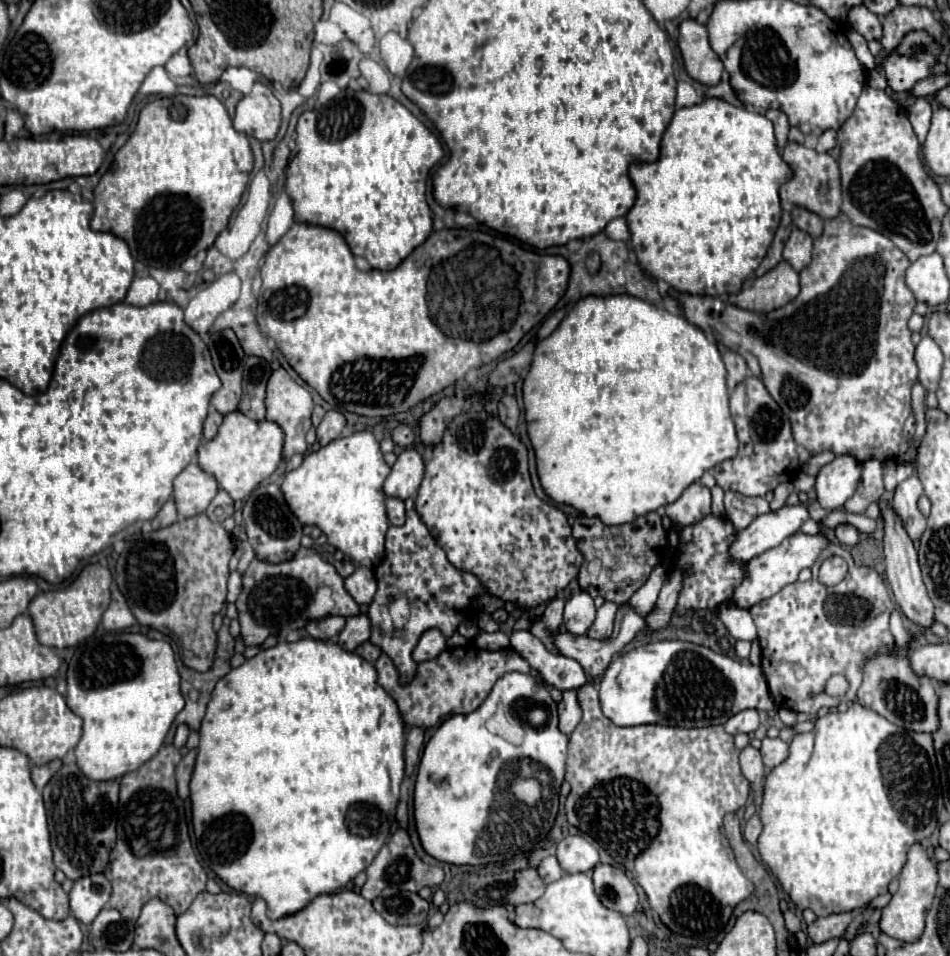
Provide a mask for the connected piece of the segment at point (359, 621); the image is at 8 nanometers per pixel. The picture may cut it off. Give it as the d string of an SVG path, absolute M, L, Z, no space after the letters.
M367 615L349 617L339 633L339 647L345 651L353 651L357 645L369 639L369 633L371 633L371 623Z

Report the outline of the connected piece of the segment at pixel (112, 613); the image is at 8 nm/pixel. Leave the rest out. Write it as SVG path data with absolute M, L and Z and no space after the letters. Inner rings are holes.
M113 591L113 593L111 593L111 605L109 605L107 611L103 613L101 625L103 625L107 631L123 631L123 629L131 627L133 623L135 623L135 617L133 617L133 613L131 613L129 607L127 607L125 597L123 597L119 591Z

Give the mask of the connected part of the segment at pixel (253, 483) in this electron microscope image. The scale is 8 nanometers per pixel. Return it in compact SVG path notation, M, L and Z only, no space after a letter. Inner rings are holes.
M241 411L227 413L223 417L223 423L217 429L217 435L197 449L197 463L199 467L217 479L219 489L227 491L231 499L245 499L263 479L267 479L277 465L281 463L281 447L283 447L283 435L281 427L277 423L269 421L253 421Z

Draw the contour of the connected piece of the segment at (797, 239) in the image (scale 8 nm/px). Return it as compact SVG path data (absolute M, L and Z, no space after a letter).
M793 227L791 235L785 243L785 249L783 249L783 259L787 263L791 263L791 267L799 273L801 269L805 269L809 265L811 249L813 249L813 239L805 231Z

